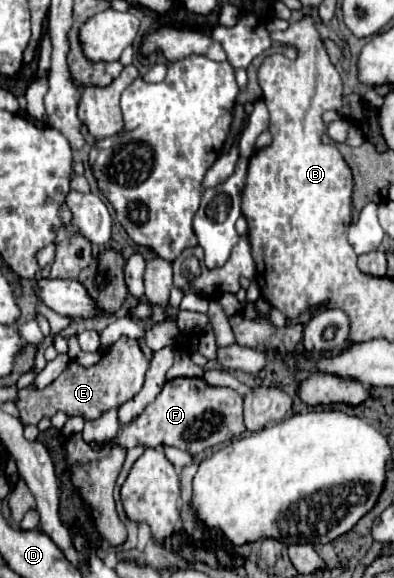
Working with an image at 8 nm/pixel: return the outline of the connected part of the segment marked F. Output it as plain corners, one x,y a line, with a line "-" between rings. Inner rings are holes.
172,379
136,419
120,427
112,443
120,443
126,449
134,445
158,447
164,443
196,455
212,445
234,441
244,433
246,425
242,415
242,399
236,391
228,387
212,387
204,383
204,379

